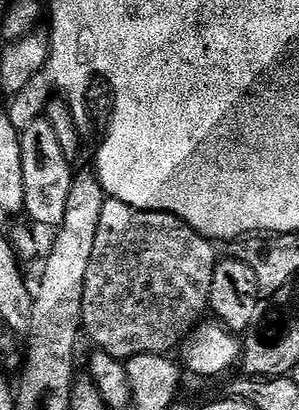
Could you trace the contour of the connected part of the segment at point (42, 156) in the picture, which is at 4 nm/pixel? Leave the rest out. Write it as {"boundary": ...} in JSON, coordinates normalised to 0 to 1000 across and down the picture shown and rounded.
{"boundary":[[[134,280],[120,293],[64,317],[74,359],[74,422],[80,437],[80,512],[134,549],[194,554],[221,527],[221,493],[234,488],[234,456],[247,405],[221,388],[194,327],[157,285]]]}

